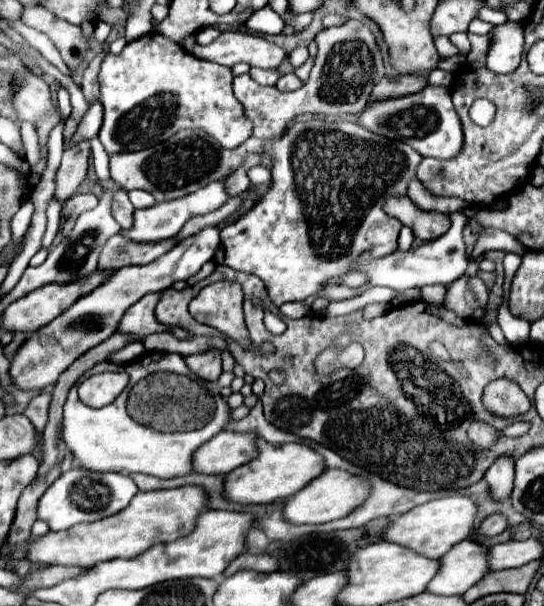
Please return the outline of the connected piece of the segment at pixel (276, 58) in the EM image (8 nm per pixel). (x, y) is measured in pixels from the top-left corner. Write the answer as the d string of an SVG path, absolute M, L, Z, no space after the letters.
M225 29L213 43L209 45L193 45L191 51L195 57L211 59L219 65L233 67L237 63L247 63L251 67L275 69L285 59L285 51L265 37L237 33L235 29Z

